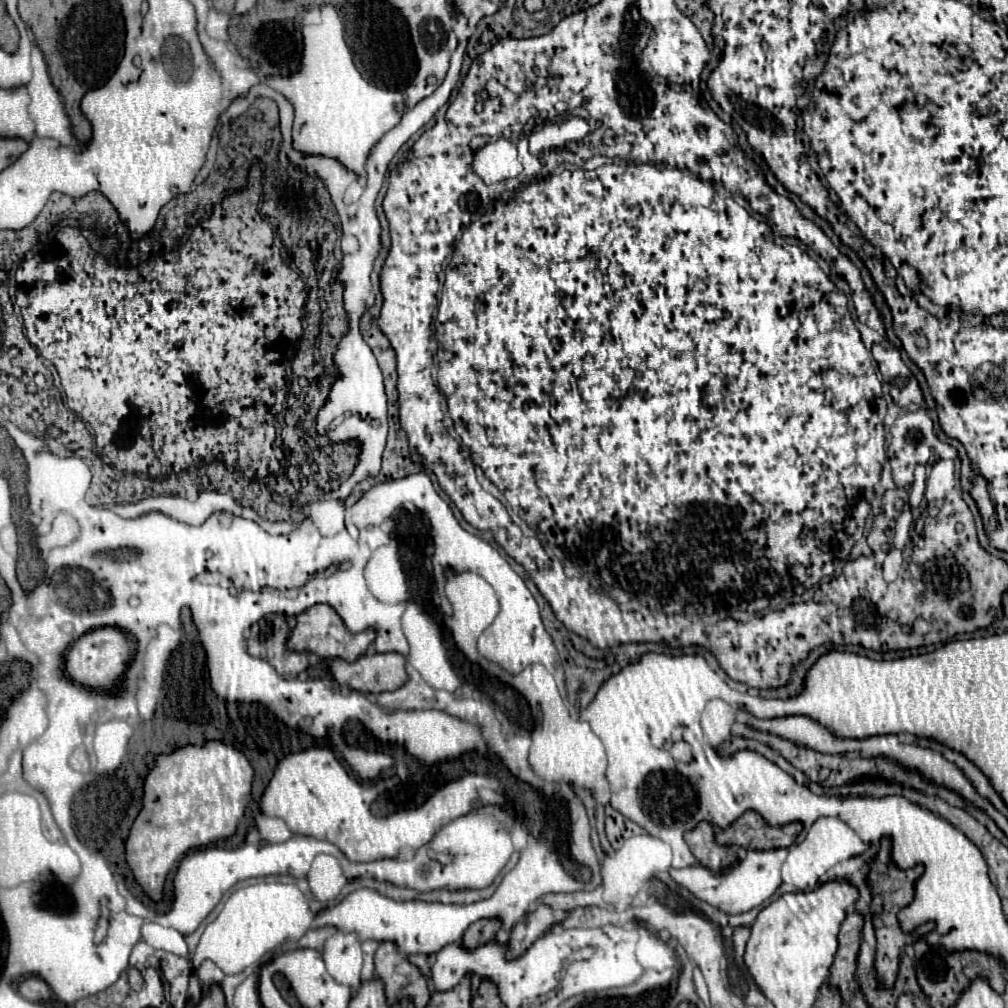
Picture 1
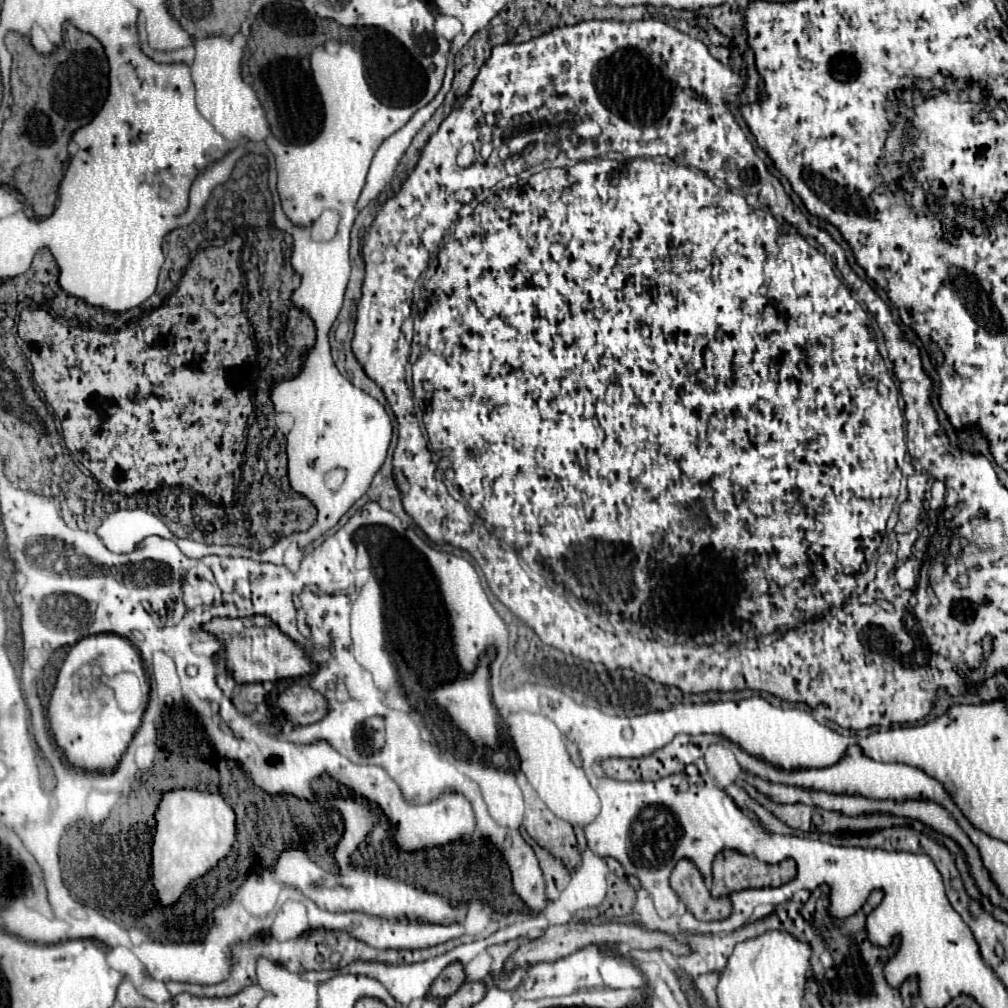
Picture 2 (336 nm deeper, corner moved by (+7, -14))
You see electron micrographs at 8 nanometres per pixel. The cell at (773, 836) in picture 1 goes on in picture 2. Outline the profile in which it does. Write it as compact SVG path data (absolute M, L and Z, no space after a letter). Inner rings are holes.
M725 849L713 861L711 895L721 897L747 887L779 887L787 881L783 879L783 871L787 869L795 869L793 859L769 865L739 851Z

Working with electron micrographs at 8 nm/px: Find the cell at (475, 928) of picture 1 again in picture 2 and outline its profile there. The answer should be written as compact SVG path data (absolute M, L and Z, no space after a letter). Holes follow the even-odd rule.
M455 961L455 963L447 965L447 967L441 971L441 975L433 981L433 985L431 985L431 995L433 995L435 999L447 999L447 997L451 997L451 995L465 983L465 979L467 979L467 975L465 975L463 963Z

